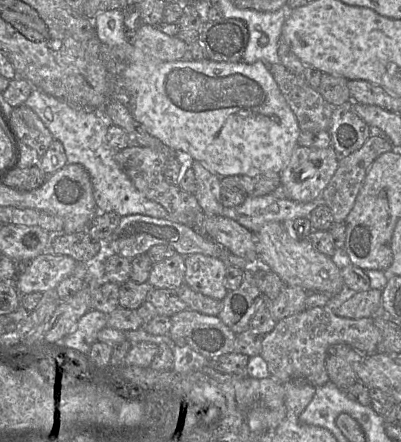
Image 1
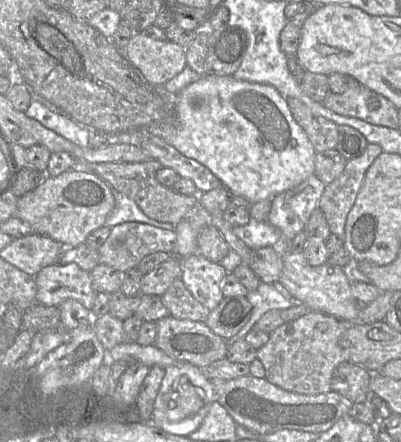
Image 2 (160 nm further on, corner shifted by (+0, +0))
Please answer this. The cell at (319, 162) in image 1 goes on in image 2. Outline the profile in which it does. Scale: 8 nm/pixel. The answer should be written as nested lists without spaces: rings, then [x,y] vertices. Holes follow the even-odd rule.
[[[312,174],[298,186],[271,199],[267,221],[279,230],[284,243],[289,243],[297,233],[305,230],[325,187],[325,184]]]

